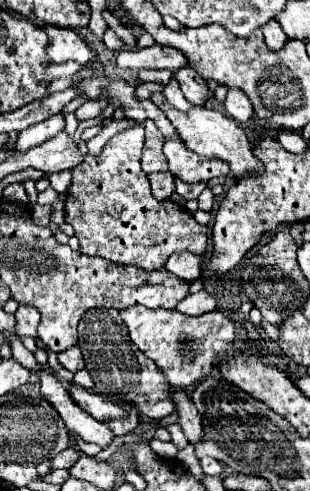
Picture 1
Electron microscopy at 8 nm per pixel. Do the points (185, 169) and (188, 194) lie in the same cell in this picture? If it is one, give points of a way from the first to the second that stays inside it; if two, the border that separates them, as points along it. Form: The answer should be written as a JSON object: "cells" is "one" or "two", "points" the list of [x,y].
{"cells":"two","points":[[174,176],[177,176],[177,178],[180,178],[181,180],[184,180],[188,183],[207,181]]}

